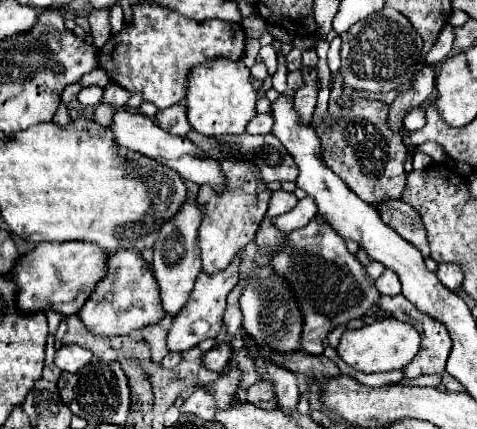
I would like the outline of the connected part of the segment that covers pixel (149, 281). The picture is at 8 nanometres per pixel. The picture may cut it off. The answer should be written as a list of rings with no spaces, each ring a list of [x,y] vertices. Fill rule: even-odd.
[[[118,250],[108,258],[106,278],[96,286],[94,294],[80,308],[78,316],[82,322],[86,322],[90,332],[102,336],[124,336],[144,326],[158,324],[166,316],[154,272],[138,250]]]

